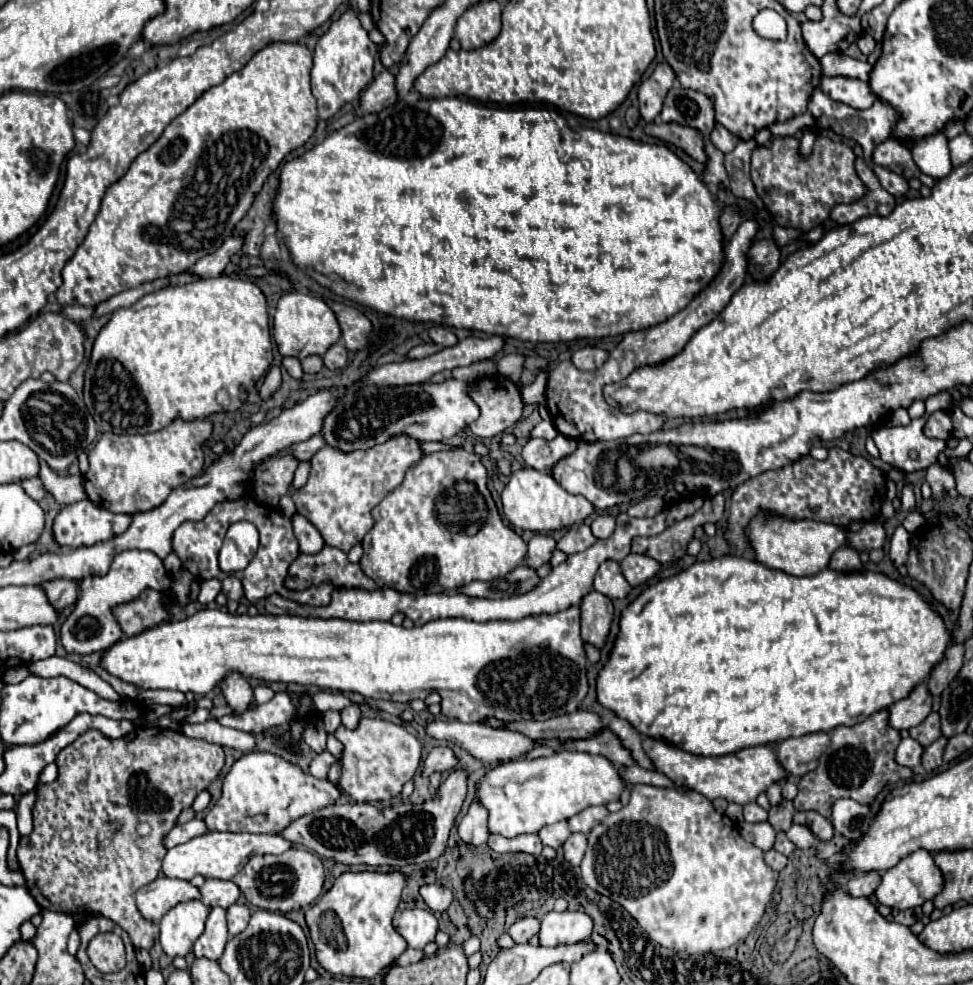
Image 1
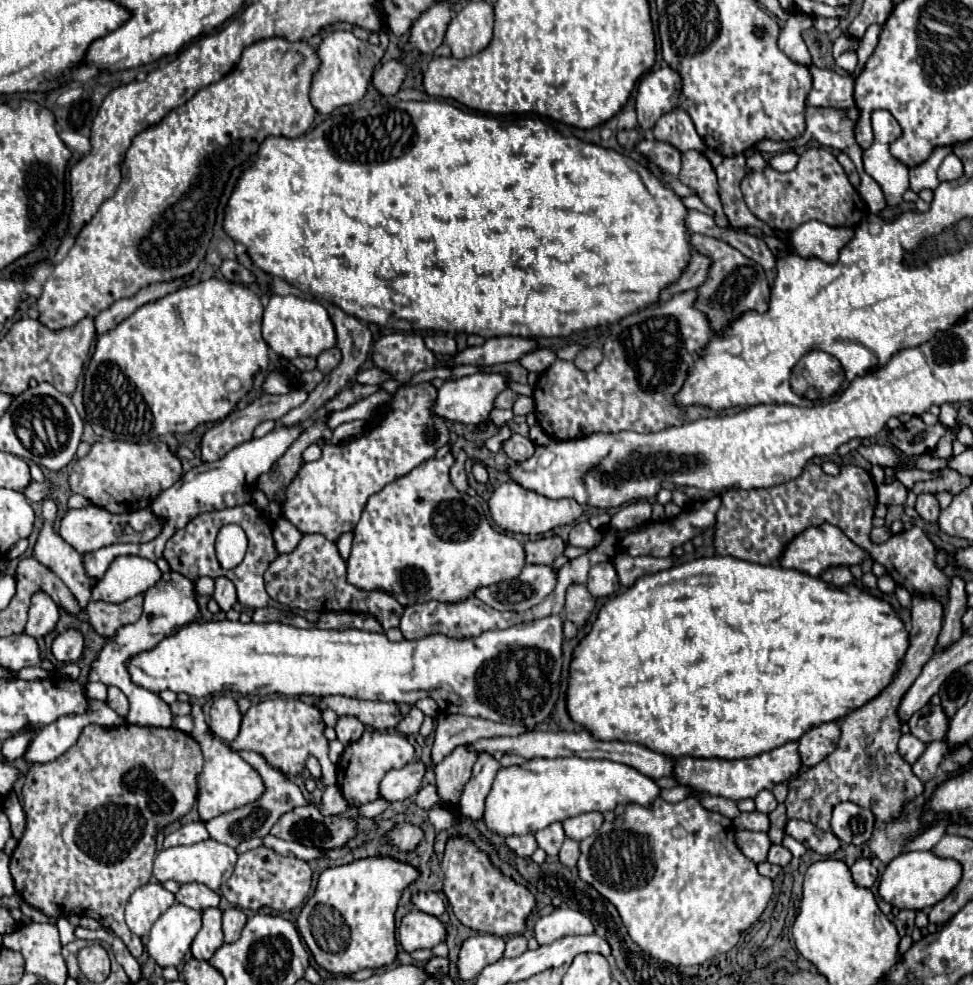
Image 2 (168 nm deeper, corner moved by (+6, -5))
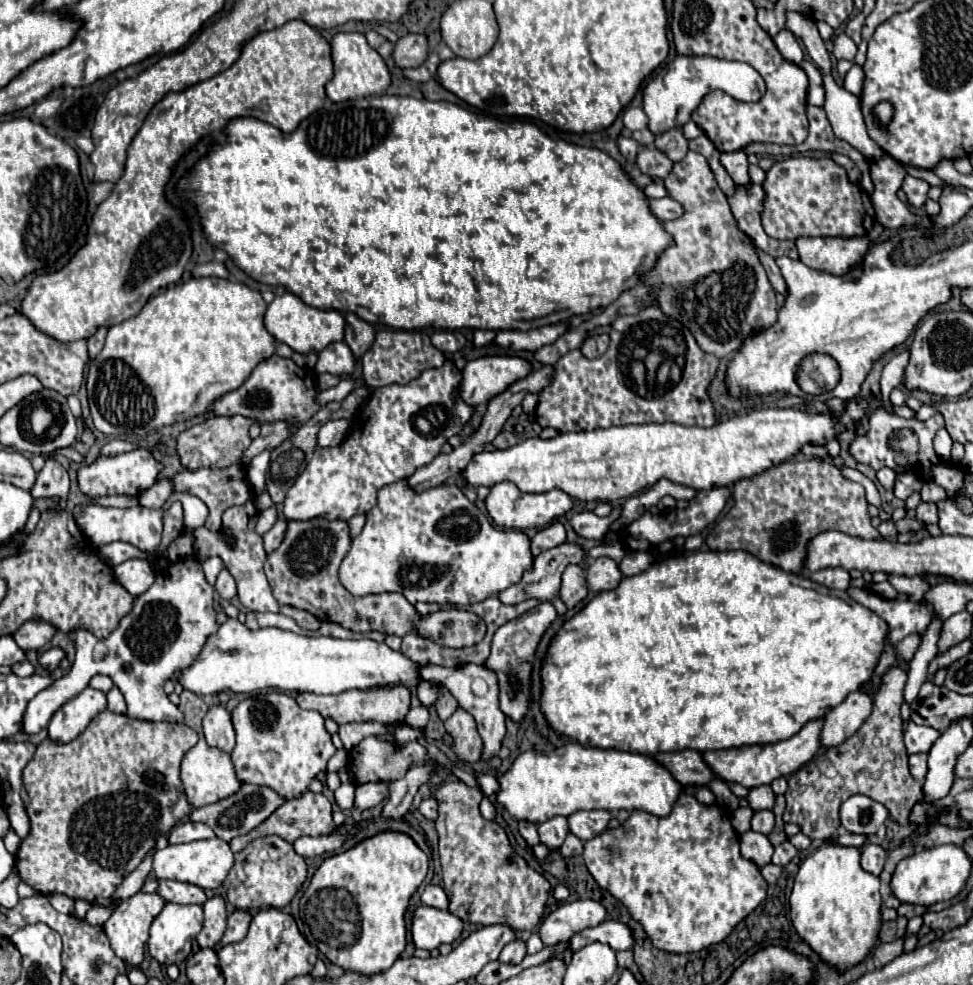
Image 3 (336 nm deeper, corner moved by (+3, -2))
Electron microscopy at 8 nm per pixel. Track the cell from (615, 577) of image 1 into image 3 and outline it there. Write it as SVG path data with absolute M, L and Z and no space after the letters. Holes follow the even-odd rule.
M597 558L587 568L587 586L593 592L613 590L619 586L621 578L623 578L623 574L621 574L617 562L611 558Z

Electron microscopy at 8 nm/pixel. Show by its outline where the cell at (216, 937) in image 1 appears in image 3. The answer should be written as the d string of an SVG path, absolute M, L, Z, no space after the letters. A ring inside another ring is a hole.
M213 896L203 904L203 910L205 910L205 922L197 936L197 942L201 948L215 948L227 928L225 900L221 896Z

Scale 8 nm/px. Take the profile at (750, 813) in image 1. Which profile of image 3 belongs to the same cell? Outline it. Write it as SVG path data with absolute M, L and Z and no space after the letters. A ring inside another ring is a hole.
M759 810L759 812L755 812L755 816L751 820L751 828L755 832L761 832L761 834L767 836L767 834L771 834L773 826L775 826L775 818L773 818L771 810Z

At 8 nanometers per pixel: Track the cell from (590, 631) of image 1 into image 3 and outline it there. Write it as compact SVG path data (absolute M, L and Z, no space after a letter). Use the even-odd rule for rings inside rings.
M569 564L561 578L561 594L559 598L567 604L567 608L573 608L577 602L581 602L587 596L587 580L585 570L579 564Z

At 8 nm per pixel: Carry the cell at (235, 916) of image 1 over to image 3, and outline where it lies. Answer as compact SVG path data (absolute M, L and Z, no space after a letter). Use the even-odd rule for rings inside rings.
M235 910L229 920L227 920L227 930L223 934L223 940L219 942L221 946L227 946L227 944L233 944L233 942L239 942L245 938L247 930L249 930L249 922L251 922L251 914L245 912L245 910Z

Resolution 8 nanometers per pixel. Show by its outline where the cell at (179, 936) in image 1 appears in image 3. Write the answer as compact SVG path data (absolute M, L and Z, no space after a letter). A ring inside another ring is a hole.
M165 904L149 928L147 948L159 964L175 964L179 952L189 954L191 942L201 932L203 908Z

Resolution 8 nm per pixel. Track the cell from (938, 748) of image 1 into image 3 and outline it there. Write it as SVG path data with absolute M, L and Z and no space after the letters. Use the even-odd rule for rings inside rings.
M911 754L909 756L909 770L915 780L923 782L925 774L927 774L927 754Z

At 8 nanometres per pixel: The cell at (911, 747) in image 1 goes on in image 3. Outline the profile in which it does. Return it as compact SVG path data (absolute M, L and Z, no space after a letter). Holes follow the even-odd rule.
M915 722L907 724L905 730L905 746L907 746L907 754L919 754L919 752L929 752L933 742L941 736L939 730L931 728L931 726L919 726Z

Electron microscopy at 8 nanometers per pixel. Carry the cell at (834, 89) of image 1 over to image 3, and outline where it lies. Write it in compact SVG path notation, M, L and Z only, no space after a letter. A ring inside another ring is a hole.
M801 62L799 64L807 78L809 78L809 88L807 88L807 102L813 106L823 106L825 102L825 88L823 88L823 80L821 80L821 72L813 62Z

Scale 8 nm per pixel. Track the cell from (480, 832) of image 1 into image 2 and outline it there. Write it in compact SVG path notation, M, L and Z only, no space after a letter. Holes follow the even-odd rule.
M480 755L474 769L472 769L472 777L466 783L464 791L462 791L462 799L458 803L458 811L472 819L472 821L480 821L484 815L484 801L490 793L490 785L498 773L500 765L496 759L492 759L490 755Z

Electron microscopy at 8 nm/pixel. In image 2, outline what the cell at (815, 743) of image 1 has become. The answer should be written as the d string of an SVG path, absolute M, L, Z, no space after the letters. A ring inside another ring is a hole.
M824 723L820 727L810 729L800 741L798 741L798 755L802 759L804 767L814 767L820 763L826 755L830 755L836 749L840 737L838 723Z

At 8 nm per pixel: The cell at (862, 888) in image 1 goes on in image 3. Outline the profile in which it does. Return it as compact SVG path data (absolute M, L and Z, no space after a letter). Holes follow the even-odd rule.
M867 844L867 846L861 850L861 866L863 866L867 872L879 876L881 870L883 870L883 864L885 864L885 854L887 854L885 848L881 848L881 846L877 846L877 844Z

